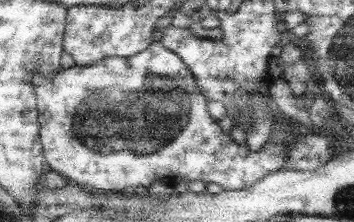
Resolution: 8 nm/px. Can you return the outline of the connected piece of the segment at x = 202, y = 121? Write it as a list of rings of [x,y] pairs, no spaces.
[[[154,42],[154,45],[150,46],[150,49],[144,50],[144,52],[132,58],[111,57],[106,61],[101,61],[90,66],[76,65],[68,69],[63,69],[54,78],[46,78],[43,74],[37,73],[32,78],[32,84],[37,87],[37,95],[40,98],[41,141],[45,145],[45,157],[49,170],[64,175],[72,184],[80,185],[95,192],[122,193],[126,188],[138,188],[138,186],[145,186],[149,189],[159,182],[174,186],[180,181],[196,182],[196,180],[202,180],[205,184],[214,182],[223,191],[242,190],[256,184],[272,173],[277,173],[280,169],[316,170],[318,167],[324,166],[324,164],[335,156],[334,146],[331,144],[334,137],[317,131],[317,129],[315,129],[316,133],[310,134],[303,130],[300,125],[294,124],[291,120],[285,119],[279,114],[276,115],[269,139],[266,141],[266,144],[261,146],[259,151],[251,151],[249,147],[236,143],[230,135],[224,134],[219,126],[219,122],[212,118],[212,114],[209,114],[207,108],[208,102],[211,100],[198,84],[196,75],[185,64],[185,60],[176,51],[172,51],[170,48],[164,46],[163,42]]]

